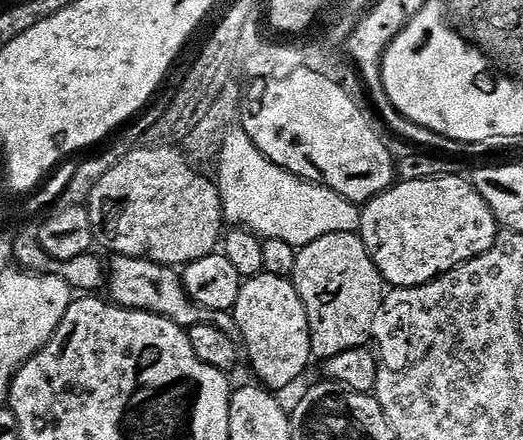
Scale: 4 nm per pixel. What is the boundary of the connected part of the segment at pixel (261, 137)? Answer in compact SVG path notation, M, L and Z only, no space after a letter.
M301 68L291 73L284 81L270 81L263 97L256 104L244 107L241 112L241 126L249 138L277 166L289 170L294 176L309 180L312 184L323 184L346 200L360 206L391 187L397 180L397 161L381 144L380 138L368 129L361 110L346 94L346 88L331 76L322 76Z

